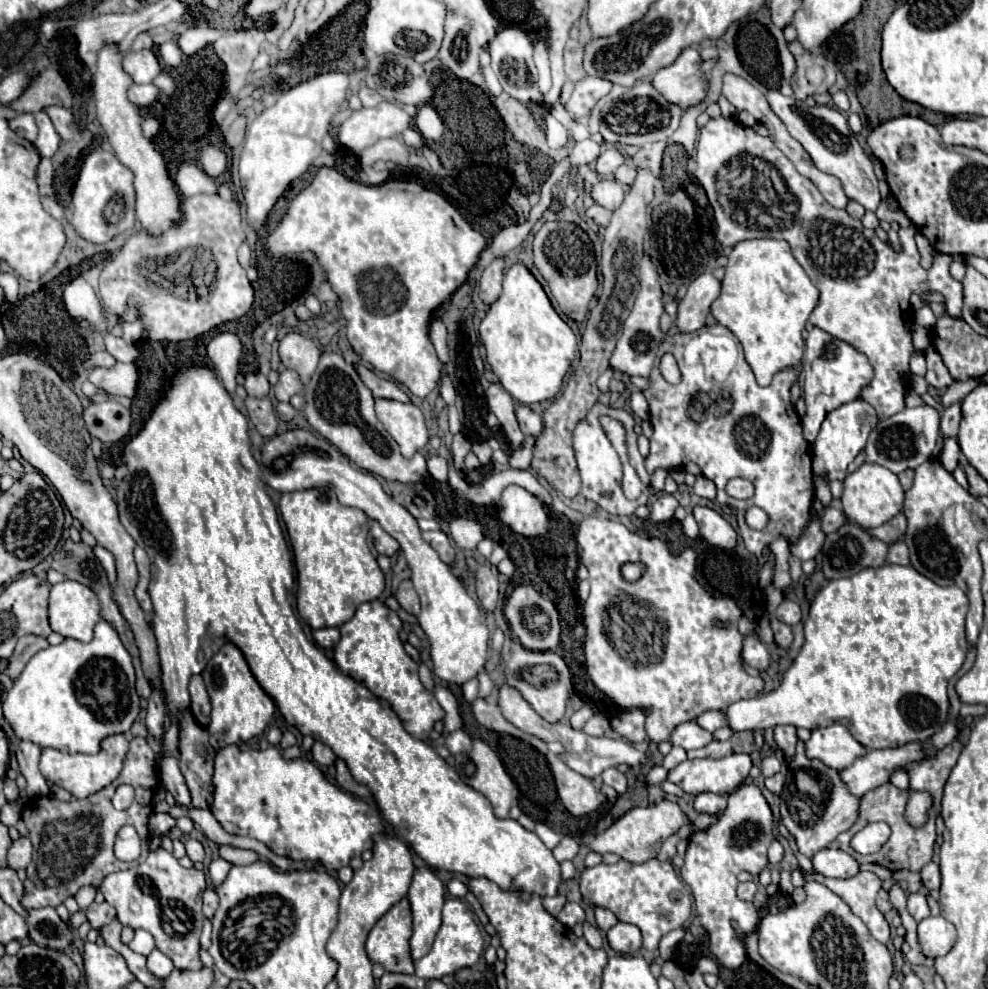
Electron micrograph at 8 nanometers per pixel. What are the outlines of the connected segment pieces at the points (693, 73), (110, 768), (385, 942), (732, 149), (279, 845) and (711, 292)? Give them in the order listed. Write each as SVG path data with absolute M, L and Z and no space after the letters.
M688 46L680 52L680 56L666 68L660 68L652 76L654 88L668 98L668 102L678 104L682 108L694 106L704 100L706 84L704 74L700 72L700 54L696 48Z
M114 734L114 736L104 738L100 752L96 756L78 756L78 754L66 754L66 752L60 752L54 748L44 748L42 758L40 758L40 772L44 774L44 778L48 782L68 790L74 798L86 798L94 792L110 786L118 778L126 752L128 752L126 734Z
M406 898L396 902L370 930L366 952L372 962L380 962L388 972L414 972L410 954L412 914Z
M710 118L706 126L700 128L694 176L706 190L710 206L714 208L716 240L722 246L732 248L736 242L748 238L784 238L792 246L798 264L804 268L810 280L818 284L816 288L820 290L820 302L810 314L810 322L816 328L832 334L838 340L848 342L858 352L866 354L874 368L874 378L868 386L862 388L860 398L876 410L880 420L886 420L892 414L904 410L910 380L910 358L918 352L912 344L914 310L910 308L910 294L913 290L924 290L924 286L927 286L927 291L937 291L945 296L948 314L961 317L964 290L962 282L950 276L952 256L938 254L934 256L934 266L930 270L924 270L920 266L920 254L914 244L914 226L898 230L902 250L896 252L890 242L882 242L874 234L874 230L864 228L862 222L848 216L846 210L830 206L820 194L820 190L794 168L794 164L776 148L776 144L770 138L756 134L754 128L744 126L736 118Z
M234 744L222 748L214 760L212 784L214 800L210 810L226 832L256 838L264 842L272 852L288 856L292 860L320 860L328 870L340 870L342 866L348 866L352 856L360 856L364 850L372 848L372 834L384 830L380 820L368 814L370 808L364 800L328 782L312 760L286 760L278 746L246 752Z
M700 274L690 286L686 296L678 304L678 314L676 314L676 328L682 334L696 332L704 328L706 316L710 314L712 302L720 294L720 282L710 274Z

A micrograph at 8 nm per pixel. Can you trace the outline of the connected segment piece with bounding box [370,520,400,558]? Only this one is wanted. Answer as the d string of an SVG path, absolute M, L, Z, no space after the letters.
M370 520L370 536L372 536L372 542L374 542L374 548L378 554L384 554L384 556L394 556L398 552L398 542L376 522L376 520Z

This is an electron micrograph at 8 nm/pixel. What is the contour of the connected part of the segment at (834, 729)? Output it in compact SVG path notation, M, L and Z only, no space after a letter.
M842 724L812 730L810 740L806 740L806 756L824 762L832 770L842 770L864 754L866 748L858 744Z

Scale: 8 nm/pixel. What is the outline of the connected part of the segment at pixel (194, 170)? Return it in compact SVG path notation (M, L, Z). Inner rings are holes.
M182 164L174 176L174 184L178 186L178 190L184 196L192 196L192 194L200 194L200 192L208 192L214 194L216 192L216 184L210 176L206 176L198 166L194 164Z

